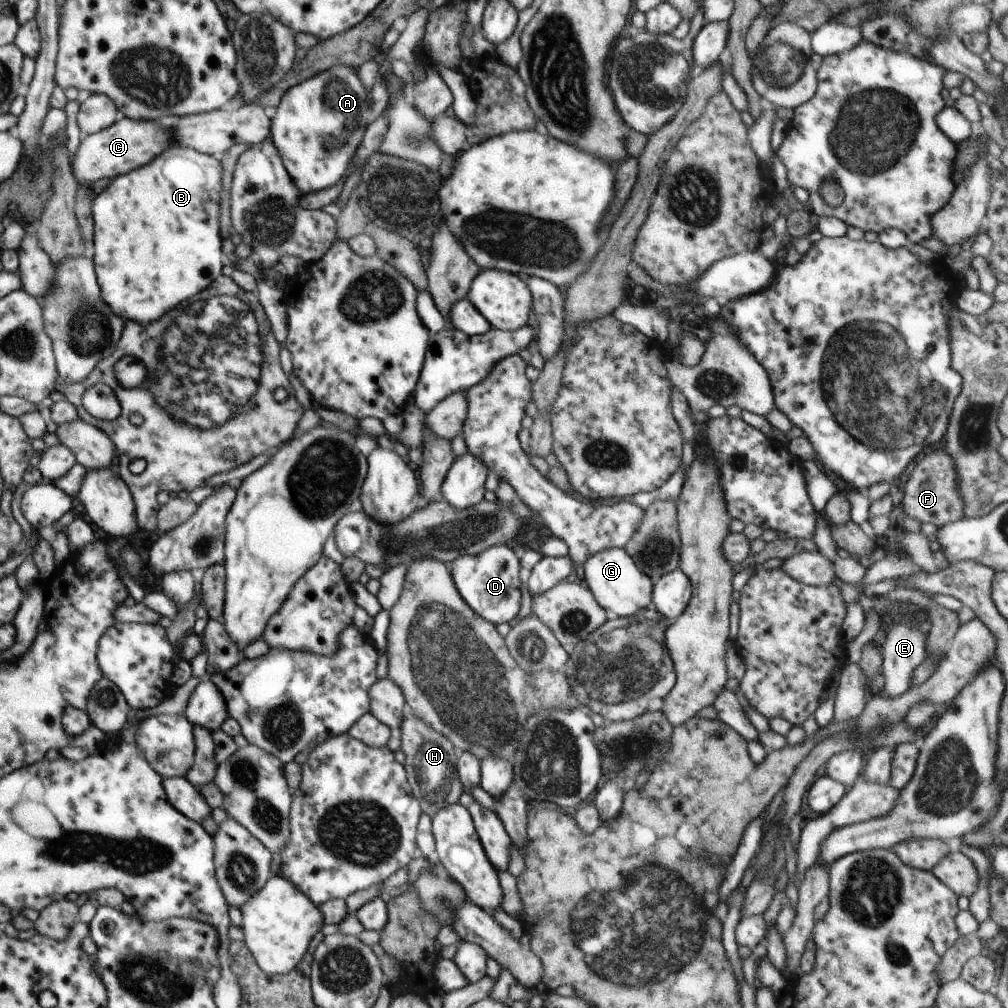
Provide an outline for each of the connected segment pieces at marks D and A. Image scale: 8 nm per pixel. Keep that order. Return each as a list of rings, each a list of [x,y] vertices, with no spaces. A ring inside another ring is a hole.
[[[494,545],[477,555],[455,558],[452,561],[451,575],[469,608],[484,620],[500,625],[510,622],[520,612],[520,569],[521,564],[514,546]]]
[[[337,64],[289,88],[271,119],[272,143],[304,195],[339,183],[371,121],[370,94],[353,66]]]

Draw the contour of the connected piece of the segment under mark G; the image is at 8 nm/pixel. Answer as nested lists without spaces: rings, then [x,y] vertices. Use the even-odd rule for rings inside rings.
[[[624,549],[601,550],[583,564],[583,569],[588,588],[609,617],[637,616],[652,605],[653,580],[636,566]]]

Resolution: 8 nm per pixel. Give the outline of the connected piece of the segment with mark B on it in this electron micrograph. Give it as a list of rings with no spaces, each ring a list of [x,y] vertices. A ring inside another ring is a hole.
[[[176,146],[165,150],[160,156],[153,159],[147,165],[134,169],[125,175],[117,176],[112,184],[110,184],[102,193],[95,196],[92,205],[92,216],[95,222],[95,231],[93,238],[93,265],[97,276],[97,281],[101,290],[101,297],[104,302],[112,309],[114,314],[118,314],[125,321],[140,322],[140,324],[148,324],[148,322],[156,322],[160,320],[168,310],[176,308],[180,302],[188,300],[194,294],[202,292],[211,285],[211,282],[219,277],[222,273],[222,237],[219,228],[220,214],[220,198],[222,198],[222,180],[220,172],[219,156],[209,155],[198,152],[192,147]]]

